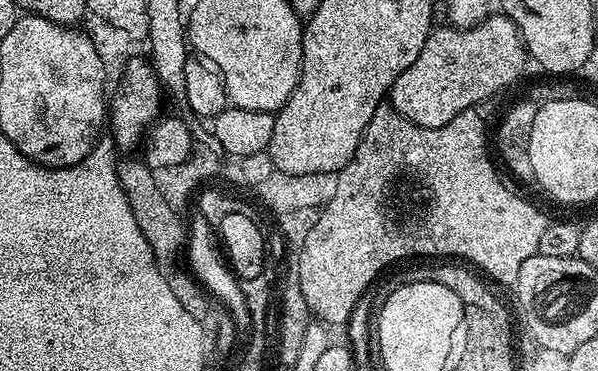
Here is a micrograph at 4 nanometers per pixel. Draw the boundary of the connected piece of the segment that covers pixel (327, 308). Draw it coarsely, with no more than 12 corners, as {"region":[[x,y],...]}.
{"region":[[389,104],[300,252],[345,327],[387,268],[451,254],[517,283],[548,218],[509,190],[477,109]]}

